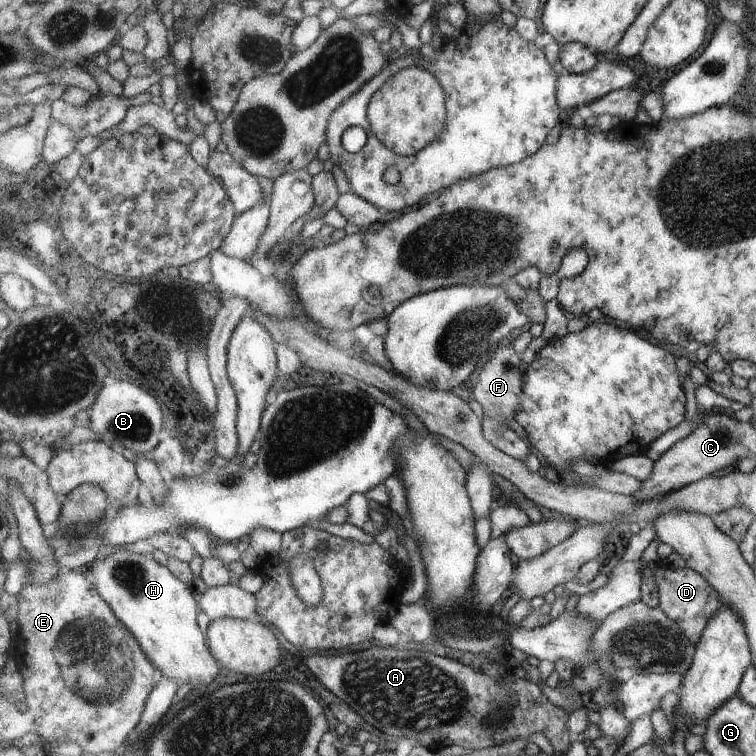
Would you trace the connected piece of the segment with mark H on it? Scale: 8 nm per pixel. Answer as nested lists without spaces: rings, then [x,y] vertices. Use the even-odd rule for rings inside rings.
[[[116,546],[115,552],[101,560],[97,560],[88,572],[94,582],[95,588],[103,596],[111,608],[118,615],[119,620],[133,632],[143,652],[151,658],[151,662],[161,670],[161,674],[175,680],[177,684],[186,682],[211,682],[215,676],[219,678],[225,674],[219,660],[213,656],[208,640],[205,640],[205,632],[199,628],[200,606],[193,596],[193,589],[182,579],[177,578],[168,565],[163,566],[157,560],[151,559],[148,553],[136,553],[127,546]]]

